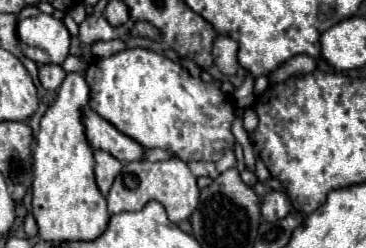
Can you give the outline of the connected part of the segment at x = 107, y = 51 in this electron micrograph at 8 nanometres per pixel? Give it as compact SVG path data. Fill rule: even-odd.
M109 40L109 42L93 42L91 44L91 54L95 58L107 58L113 56L117 52L121 52L125 48L125 44L121 40Z

